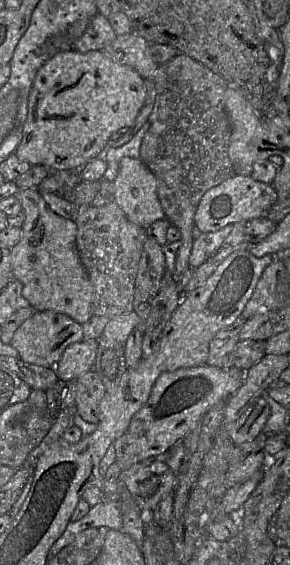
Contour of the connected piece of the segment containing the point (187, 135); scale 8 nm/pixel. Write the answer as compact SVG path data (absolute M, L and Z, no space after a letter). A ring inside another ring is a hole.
M177 54L165 64L157 66L152 80L156 97L149 116L149 129L145 133L139 159L151 170L157 182L157 195L165 217L181 233L174 275L180 276L189 266L189 256L194 238L197 236L194 215L202 196L212 187L235 175L228 148L231 126L224 109L224 93L227 83L217 74L185 54Z

